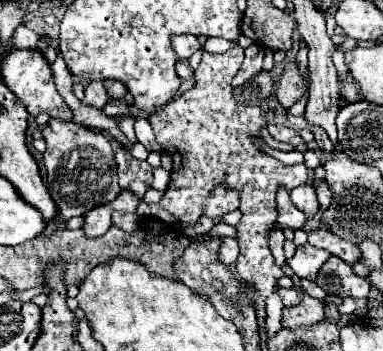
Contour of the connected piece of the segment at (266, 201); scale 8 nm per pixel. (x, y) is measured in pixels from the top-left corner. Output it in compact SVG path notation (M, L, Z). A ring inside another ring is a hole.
M238 45L232 47L230 51L218 53L218 55L204 53L202 63L194 71L194 77L196 77L194 89L182 93L172 103L168 103L160 111L152 113L148 117L148 121L154 129L156 141L166 149L166 153L170 153L170 157L174 161L174 167L170 173L170 183L160 201L160 207L164 207L168 213L172 213L182 223L196 223L198 217L202 217L202 207L204 207L204 201L208 199L208 193L212 191L212 185L218 185L220 181L226 181L226 185L232 185L232 189L236 189L242 195L240 211L244 213L242 221L238 225L240 257L236 261L236 275L244 283L256 287L256 291L262 297L268 297L272 293L276 281L282 277L282 269L276 267L274 257L268 249L268 235L270 235L270 229L276 225L276 217L278 217L276 199L274 199L276 189L286 187L290 191L290 189L306 183L308 167L304 163L284 165L254 147L252 137L258 135L260 129L266 125L266 113L260 107L242 107L240 103L236 103L236 99L232 97L232 85L228 85L228 81L232 81L232 77L238 73L242 61L244 61L244 49Z

